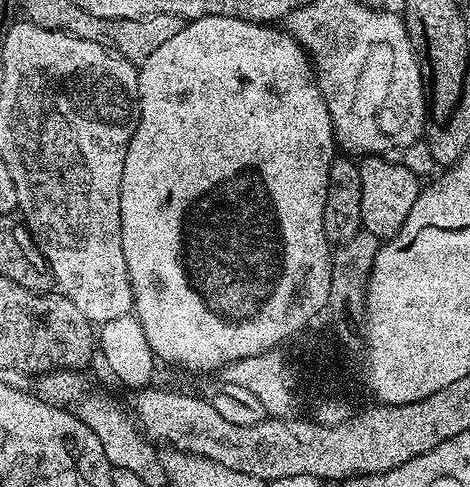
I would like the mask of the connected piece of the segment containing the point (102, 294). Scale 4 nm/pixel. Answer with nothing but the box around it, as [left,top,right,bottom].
[16,25,142,325]

